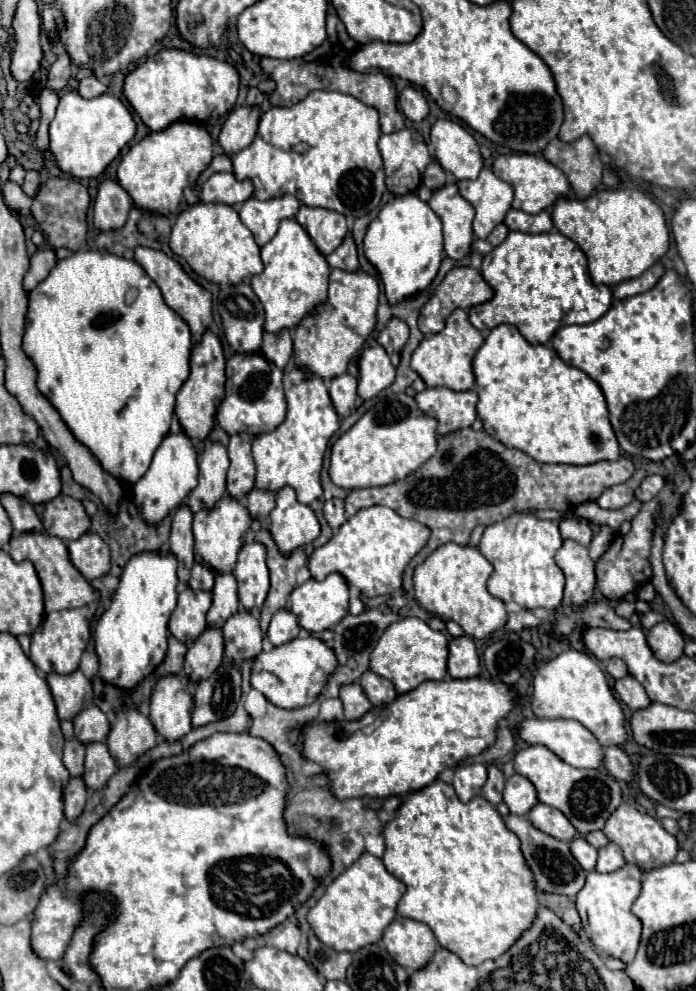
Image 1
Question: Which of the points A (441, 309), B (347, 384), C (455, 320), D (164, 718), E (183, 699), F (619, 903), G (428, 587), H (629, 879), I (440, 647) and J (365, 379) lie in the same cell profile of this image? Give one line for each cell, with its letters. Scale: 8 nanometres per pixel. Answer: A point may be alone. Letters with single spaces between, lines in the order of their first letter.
A
B
C
D E
F H
G
I
J

